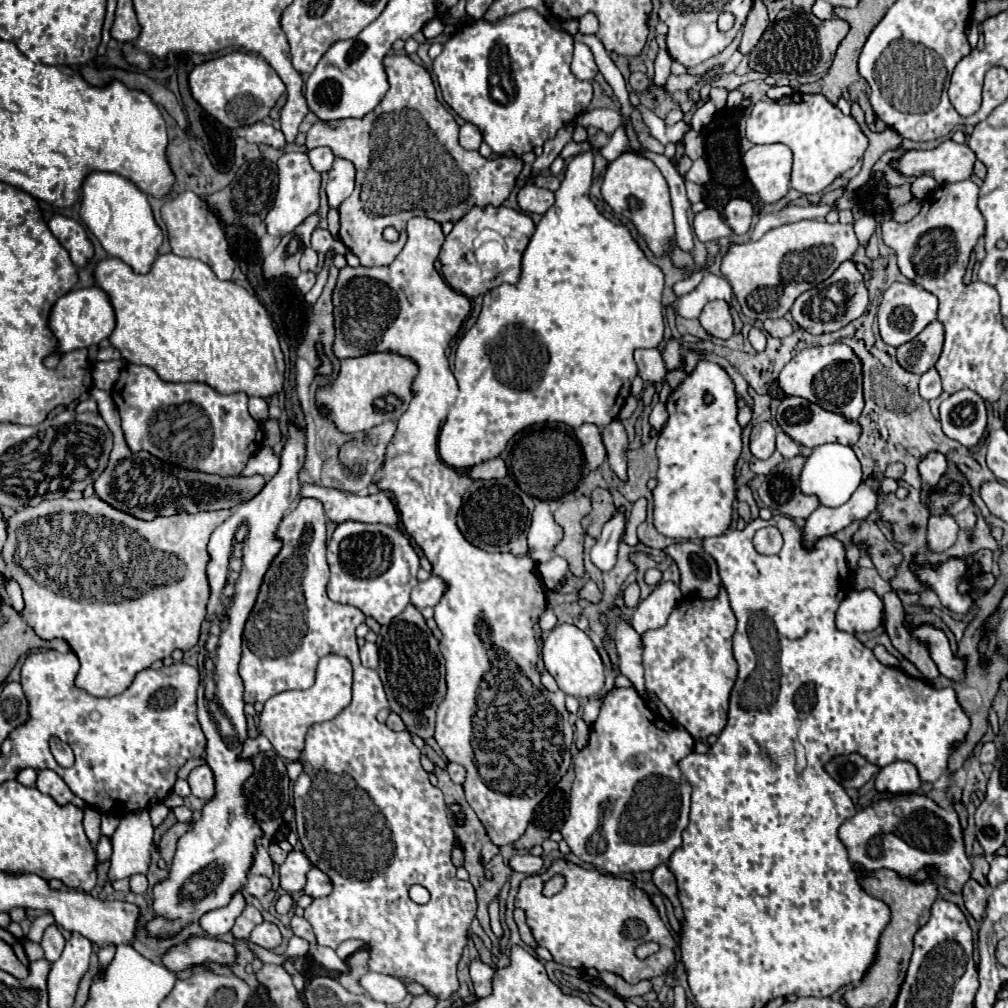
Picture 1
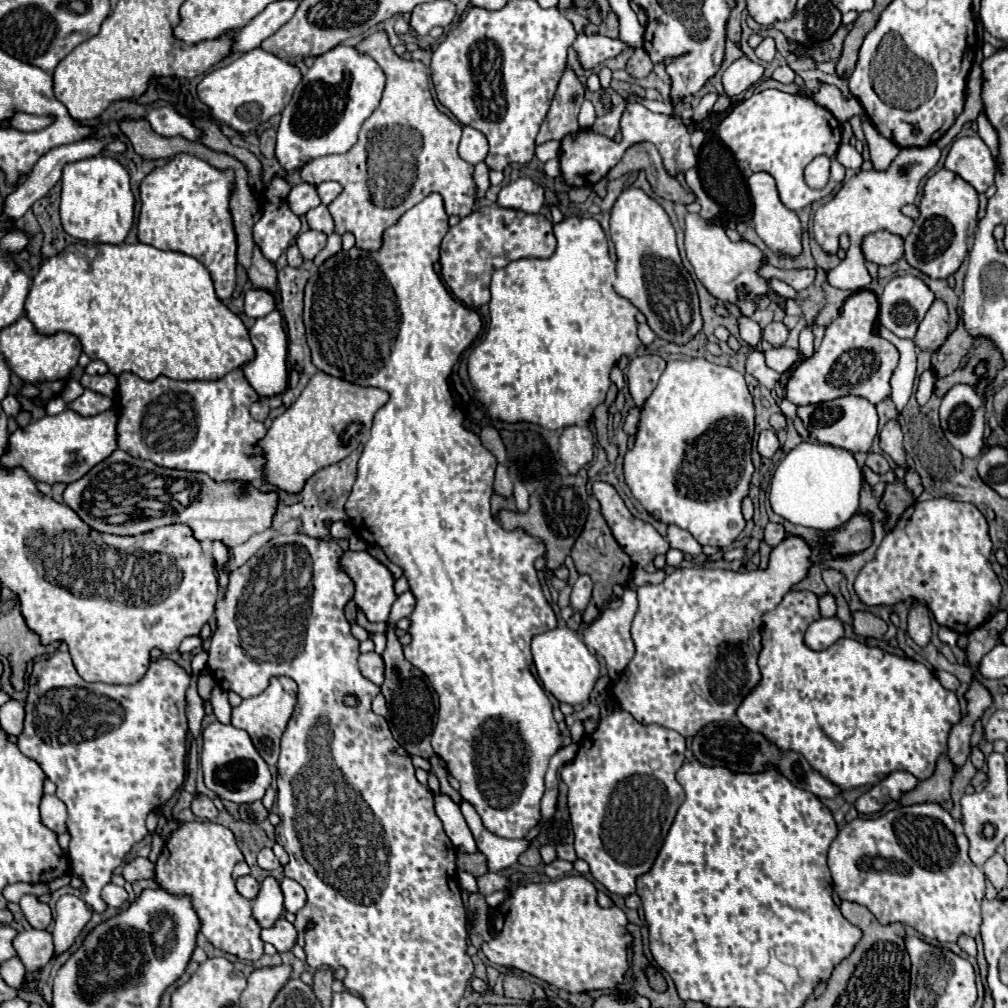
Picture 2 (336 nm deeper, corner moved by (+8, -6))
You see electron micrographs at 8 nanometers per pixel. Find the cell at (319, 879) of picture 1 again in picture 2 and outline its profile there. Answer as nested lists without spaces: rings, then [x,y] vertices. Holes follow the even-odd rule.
[[[284,877],[284,879],[280,881],[280,889],[282,889],[282,893],[284,893],[284,909],[286,909],[288,913],[296,913],[296,911],[300,911],[300,909],[304,907],[304,903],[306,903],[306,893],[304,893],[304,889],[302,889],[300,883]]]

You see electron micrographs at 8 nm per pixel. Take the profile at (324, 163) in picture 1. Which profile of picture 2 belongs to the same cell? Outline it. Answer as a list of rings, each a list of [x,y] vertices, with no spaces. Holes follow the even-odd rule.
[[[300,183],[296,185],[290,195],[288,195],[288,205],[292,207],[292,211],[302,217],[306,215],[310,209],[318,207],[320,205],[320,197],[316,193],[316,187],[310,185],[310,183]]]

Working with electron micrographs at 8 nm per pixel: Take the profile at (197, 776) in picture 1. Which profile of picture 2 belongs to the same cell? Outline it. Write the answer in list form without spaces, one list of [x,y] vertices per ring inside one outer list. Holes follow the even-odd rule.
[[[200,795],[200,797],[196,797],[192,801],[192,811],[194,811],[196,817],[204,817],[208,821],[212,821],[218,815],[218,809],[214,807],[214,803],[208,797],[204,797],[204,795]]]

